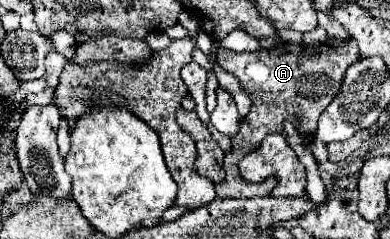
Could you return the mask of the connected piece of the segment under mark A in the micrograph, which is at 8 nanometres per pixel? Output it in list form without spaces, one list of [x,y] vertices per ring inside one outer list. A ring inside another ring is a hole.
[[[349,39],[343,47],[333,47],[329,43],[323,43],[323,45],[293,45],[293,43],[279,43],[275,45],[273,49],[259,49],[259,51],[253,51],[253,53],[235,53],[235,51],[229,51],[229,49],[219,49],[217,53],[217,61],[219,65],[235,75],[241,83],[241,87],[245,89],[245,93],[251,97],[253,101],[253,107],[251,107],[251,113],[243,119],[241,123],[241,129],[239,129],[239,135],[233,137],[233,151],[225,155],[225,179],[215,185],[217,189],[217,197],[221,199],[229,199],[229,197],[241,197],[241,199],[247,199],[247,197],[263,197],[263,195],[271,195],[271,189],[275,189],[277,185],[277,177],[269,177],[265,179],[263,183],[249,183],[245,181],[241,175],[239,175],[239,161],[241,157],[245,157],[245,153],[251,153],[253,149],[257,149],[257,145],[261,145],[261,141],[271,135],[271,133],[281,133],[285,135],[283,131],[283,123],[289,121],[293,123],[293,127],[299,131],[299,135],[303,139],[311,139],[317,131],[317,119],[321,115],[321,111],[325,111],[325,107],[335,99],[335,95],[339,93],[339,87],[341,87],[341,81],[345,77],[345,71],[349,65],[353,65],[355,61],[359,61],[359,49],[357,49],[357,43],[353,39]]]

